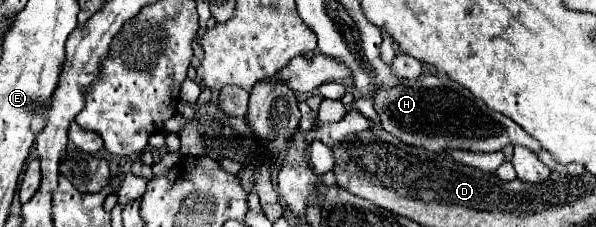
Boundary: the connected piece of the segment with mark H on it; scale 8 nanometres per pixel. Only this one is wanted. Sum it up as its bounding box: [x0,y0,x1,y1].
[372,74,540,154]

